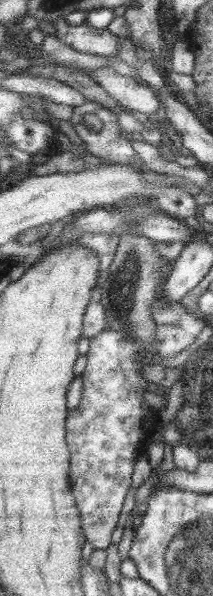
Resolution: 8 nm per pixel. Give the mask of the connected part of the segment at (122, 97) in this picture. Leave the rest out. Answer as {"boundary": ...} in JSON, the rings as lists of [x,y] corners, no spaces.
{"boundary":[[[107,66],[89,71],[89,77],[102,87],[125,111],[136,111],[143,117],[160,115],[156,92],[136,78],[121,76]]]}

